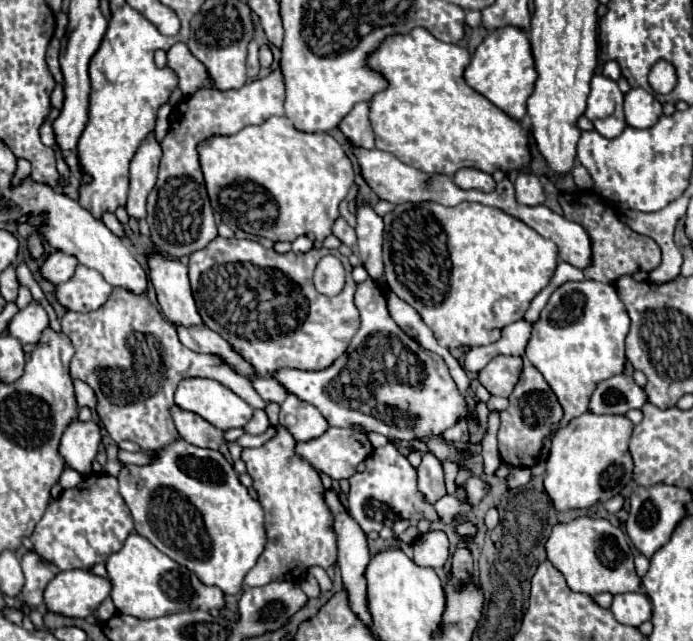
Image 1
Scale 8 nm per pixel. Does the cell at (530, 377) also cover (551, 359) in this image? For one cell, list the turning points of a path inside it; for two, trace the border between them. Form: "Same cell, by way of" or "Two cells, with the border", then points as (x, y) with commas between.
Two cells, with the border (524, 357), (527, 357), (531, 364), (543, 374), (543, 378), (545, 378), (551, 390), (555, 393), (560, 404)

